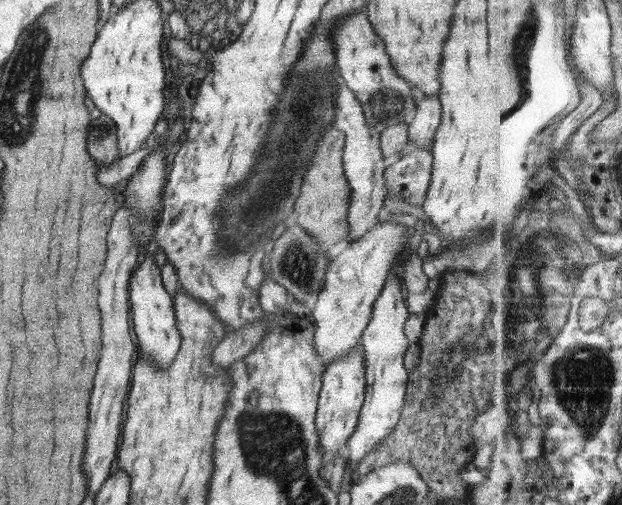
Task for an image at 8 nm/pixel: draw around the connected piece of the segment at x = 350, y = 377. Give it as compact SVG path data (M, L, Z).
M361 344L348 352L346 356L338 358L334 364L325 368L321 378L321 391L317 404L315 426L324 456L341 455L345 453L345 444L348 438L354 434L358 426L359 412L365 399L366 377L364 372L364 356L362 356Z

